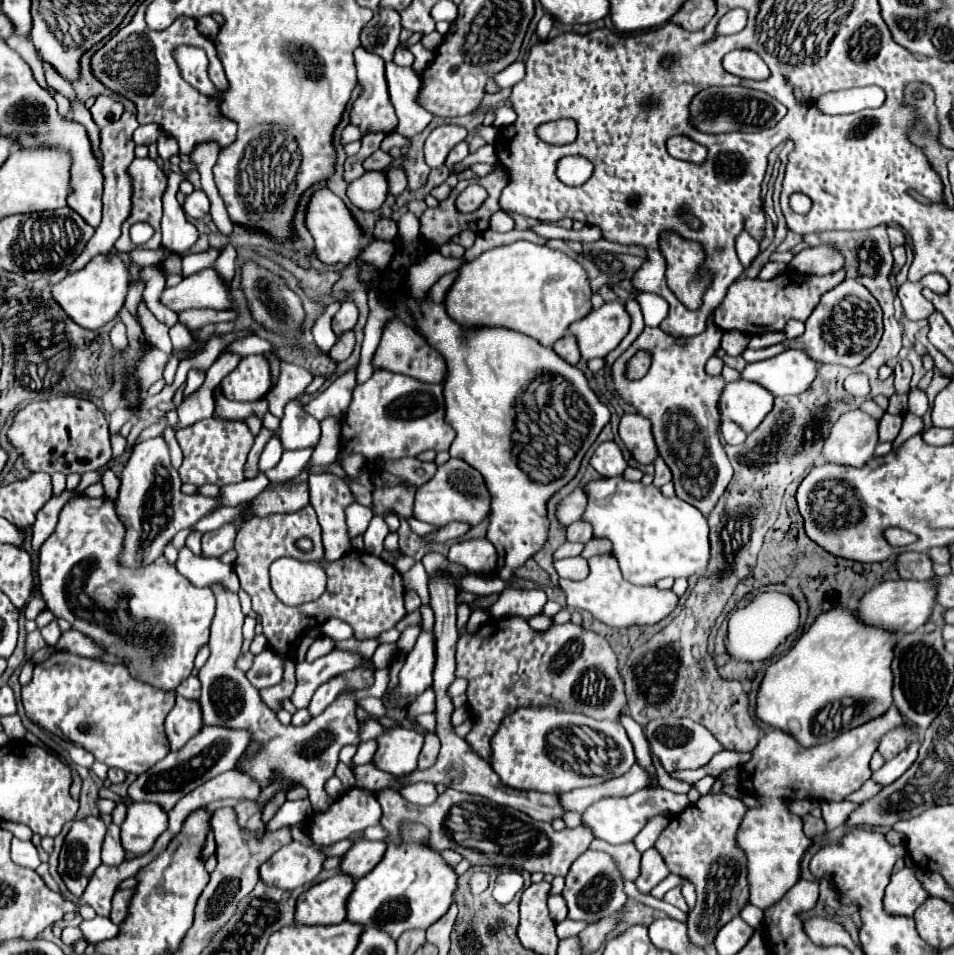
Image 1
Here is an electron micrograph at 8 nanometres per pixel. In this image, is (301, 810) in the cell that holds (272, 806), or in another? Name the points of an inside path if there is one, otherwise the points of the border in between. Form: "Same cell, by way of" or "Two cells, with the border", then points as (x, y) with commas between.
Two cells, with the border (266, 824), (275, 816), (275, 813), (277, 813), (279, 807), (282, 804), (284, 804), (285, 799)

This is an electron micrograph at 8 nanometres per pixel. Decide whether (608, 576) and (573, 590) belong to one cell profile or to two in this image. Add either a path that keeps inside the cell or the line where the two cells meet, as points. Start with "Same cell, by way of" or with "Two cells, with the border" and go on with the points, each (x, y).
Same cell, by way of (590, 591)

